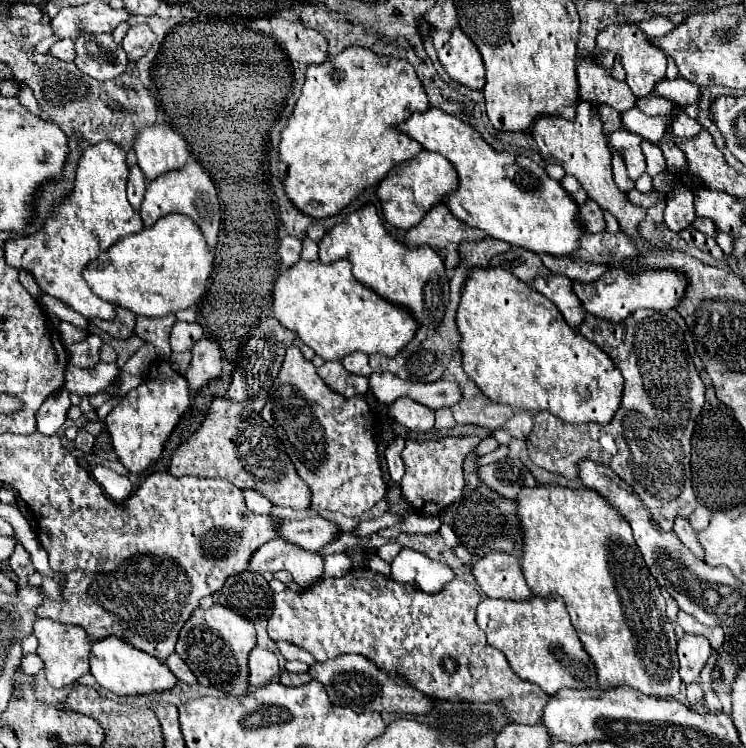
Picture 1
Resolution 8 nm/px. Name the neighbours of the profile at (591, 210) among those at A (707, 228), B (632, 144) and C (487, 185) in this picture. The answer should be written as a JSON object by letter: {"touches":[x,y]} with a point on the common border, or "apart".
{"A":"apart","B":"apart","C":{"touches":[582,220]}}

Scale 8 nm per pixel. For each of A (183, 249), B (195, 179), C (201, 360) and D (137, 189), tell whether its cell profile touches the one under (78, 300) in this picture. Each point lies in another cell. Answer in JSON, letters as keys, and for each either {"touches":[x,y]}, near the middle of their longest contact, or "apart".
{"A":{"touches":[97,258]},"B":{"touches":[141,218]},"C":"apart","D":{"touches":[126,187]}}

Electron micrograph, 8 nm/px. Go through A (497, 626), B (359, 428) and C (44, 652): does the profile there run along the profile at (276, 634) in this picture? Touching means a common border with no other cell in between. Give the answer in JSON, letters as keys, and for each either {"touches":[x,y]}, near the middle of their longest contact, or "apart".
{"A":{"touches":[505,655]},"B":"apart","C":"apart"}

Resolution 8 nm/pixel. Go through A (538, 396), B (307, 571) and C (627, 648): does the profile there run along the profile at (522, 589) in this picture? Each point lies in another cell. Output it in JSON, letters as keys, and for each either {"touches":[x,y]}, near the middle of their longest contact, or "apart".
{"A":"apart","B":"apart","C":{"touches":[524,577]}}

